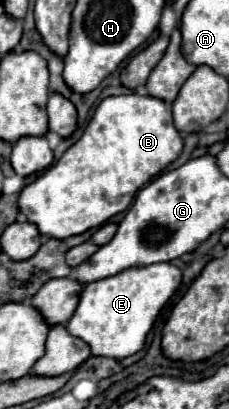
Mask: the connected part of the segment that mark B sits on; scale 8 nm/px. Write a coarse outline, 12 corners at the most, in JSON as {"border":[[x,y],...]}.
{"border":[[108,96],[20,192],[58,240],[124,212],[184,140],[166,102]]}

